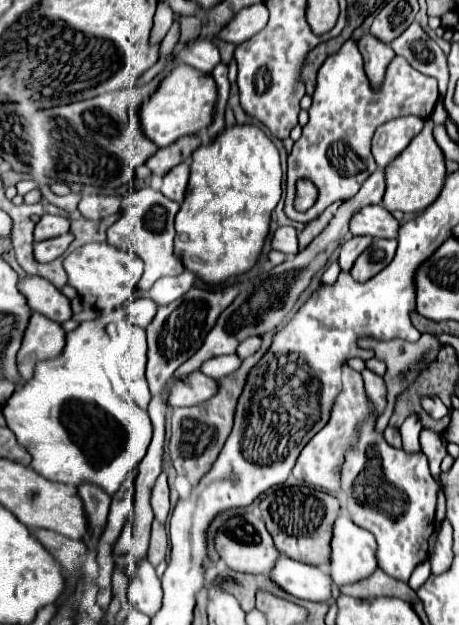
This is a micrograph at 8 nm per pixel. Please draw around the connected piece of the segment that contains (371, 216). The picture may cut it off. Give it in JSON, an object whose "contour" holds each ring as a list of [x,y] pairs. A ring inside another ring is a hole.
{"contour":[[[366,206],[350,220],[350,232],[354,236],[372,238],[396,238],[400,222],[382,206]]]}

